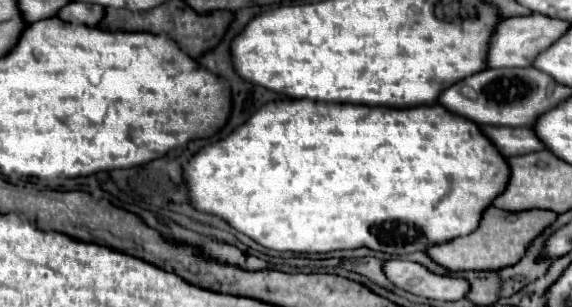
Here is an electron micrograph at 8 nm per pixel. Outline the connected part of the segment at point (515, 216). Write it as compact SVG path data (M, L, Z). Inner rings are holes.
M490 206L482 220L480 226L468 234L454 238L446 244L440 246L430 246L426 252L442 266L446 266L452 272L460 270L502 270L506 266L514 266L520 262L520 258L526 254L530 242L540 236L550 224L556 220L556 212L552 210L522 210L522 212L508 212L508 210L498 210L496 206Z

